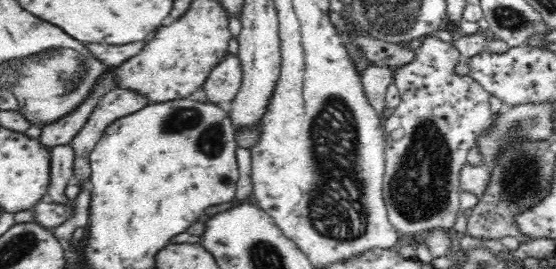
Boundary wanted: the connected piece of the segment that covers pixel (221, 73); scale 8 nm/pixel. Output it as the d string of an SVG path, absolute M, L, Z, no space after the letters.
M227 52L211 70L202 87L211 103L222 106L237 96L242 78L240 58L237 53Z

